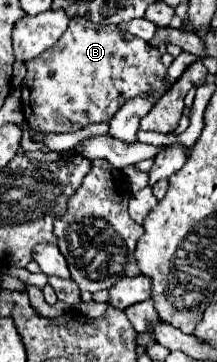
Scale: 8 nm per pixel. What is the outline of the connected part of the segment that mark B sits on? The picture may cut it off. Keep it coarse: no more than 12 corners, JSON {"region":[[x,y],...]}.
{"region":[[73,17],[27,61],[23,113],[41,131],[109,121],[163,97],[157,47]]}

